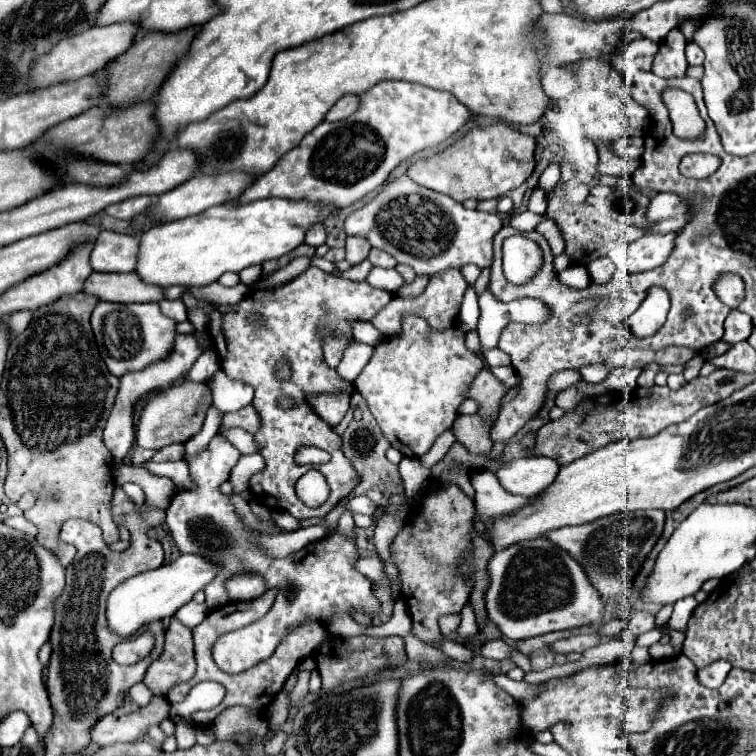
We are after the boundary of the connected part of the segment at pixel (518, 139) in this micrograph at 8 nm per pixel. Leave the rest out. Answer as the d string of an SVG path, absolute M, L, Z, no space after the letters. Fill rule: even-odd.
M496 122L482 128L474 128L448 150L412 164L408 176L416 184L446 194L456 202L464 202L468 198L476 200L500 198L506 196L510 190L518 188L520 184L524 184L526 178L532 174L536 166L534 150L536 150L534 138L520 134L512 126L506 126L504 122Z

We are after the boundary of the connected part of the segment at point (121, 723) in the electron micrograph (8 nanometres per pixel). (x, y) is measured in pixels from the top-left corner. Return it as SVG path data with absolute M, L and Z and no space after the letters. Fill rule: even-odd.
M154 696L148 706L138 708L136 712L130 712L122 718L112 714L100 718L96 728L92 728L92 742L98 746L108 746L114 742L136 742L146 736L150 726L160 724L164 718L168 718L168 700Z

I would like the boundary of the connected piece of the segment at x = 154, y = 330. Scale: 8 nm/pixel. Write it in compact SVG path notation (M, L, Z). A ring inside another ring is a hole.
M100 302L92 312L92 330L108 370L114 376L124 376L132 370L144 370L146 366L170 356L174 348L176 322L164 316L158 304Z

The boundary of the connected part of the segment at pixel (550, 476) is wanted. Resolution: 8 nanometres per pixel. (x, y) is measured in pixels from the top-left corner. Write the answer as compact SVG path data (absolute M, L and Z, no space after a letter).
M528 456L500 464L496 476L508 492L532 496L544 492L556 480L558 470L558 462L548 456Z

